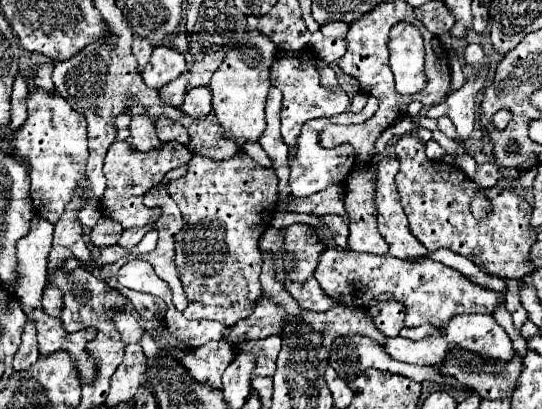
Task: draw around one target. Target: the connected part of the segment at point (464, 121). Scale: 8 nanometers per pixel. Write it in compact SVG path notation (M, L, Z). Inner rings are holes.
M481 67L477 75L471 75L467 79L467 83L463 85L463 89L459 89L449 94L446 99L438 105L435 105L427 111L427 117L441 117L447 115L455 129L457 129L457 137L455 141L459 145L465 145L465 141L469 139L471 131L474 129L476 120L475 95L479 93L479 89L485 85L487 79L487 69Z

